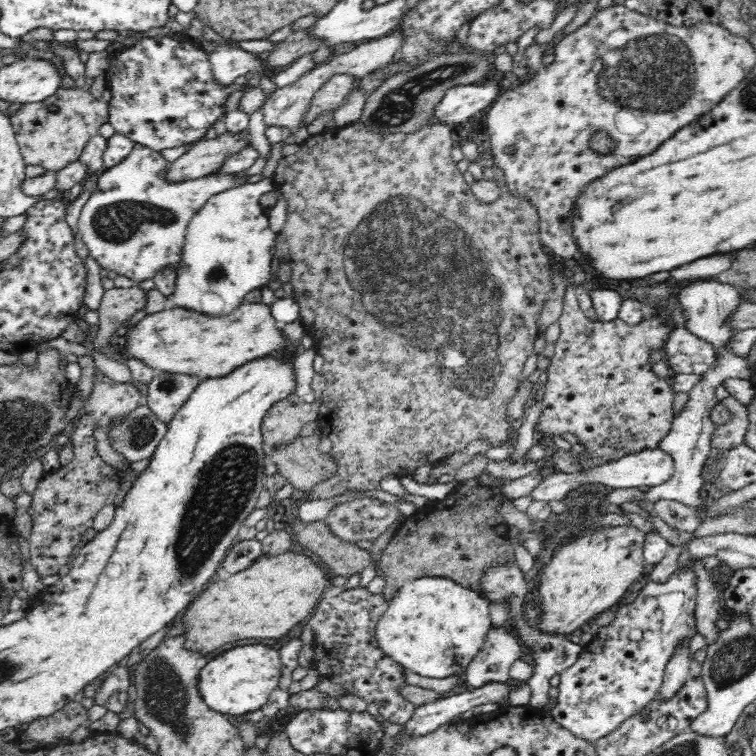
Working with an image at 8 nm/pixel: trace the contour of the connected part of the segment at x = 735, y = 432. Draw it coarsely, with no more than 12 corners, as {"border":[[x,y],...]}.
{"border":[[734,397],[721,402],[731,417],[717,425],[711,447],[735,449],[748,430],[748,409]]}

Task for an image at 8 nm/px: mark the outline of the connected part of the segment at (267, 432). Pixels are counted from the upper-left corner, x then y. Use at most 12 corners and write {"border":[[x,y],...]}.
{"border":[[295,393],[276,401],[261,422],[264,446],[293,441],[317,420],[320,402]]}

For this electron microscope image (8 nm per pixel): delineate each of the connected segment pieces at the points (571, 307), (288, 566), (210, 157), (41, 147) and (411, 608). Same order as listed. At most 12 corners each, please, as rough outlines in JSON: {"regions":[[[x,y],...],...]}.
{"regions":[[[564,296],[534,432],[585,471],[658,448],[675,393],[676,325],[590,320]],[[297,548],[188,606],[184,646],[214,652],[304,620],[331,576]],[[246,131],[198,141],[169,163],[166,179],[216,172],[251,144]],[[62,88],[9,118],[24,162],[59,171],[109,122]],[[448,577],[407,581],[378,646],[428,678],[463,677],[490,602]]]}

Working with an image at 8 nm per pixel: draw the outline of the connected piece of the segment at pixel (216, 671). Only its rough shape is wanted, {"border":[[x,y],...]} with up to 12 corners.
{"border":[[262,644],[210,660],[197,687],[222,713],[246,715],[279,685],[280,656]]}

